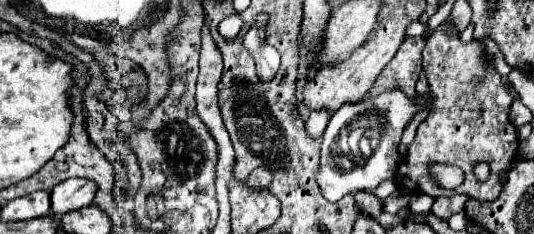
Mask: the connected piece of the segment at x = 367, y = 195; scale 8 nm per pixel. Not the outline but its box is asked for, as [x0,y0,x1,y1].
[355,192,383,218]

